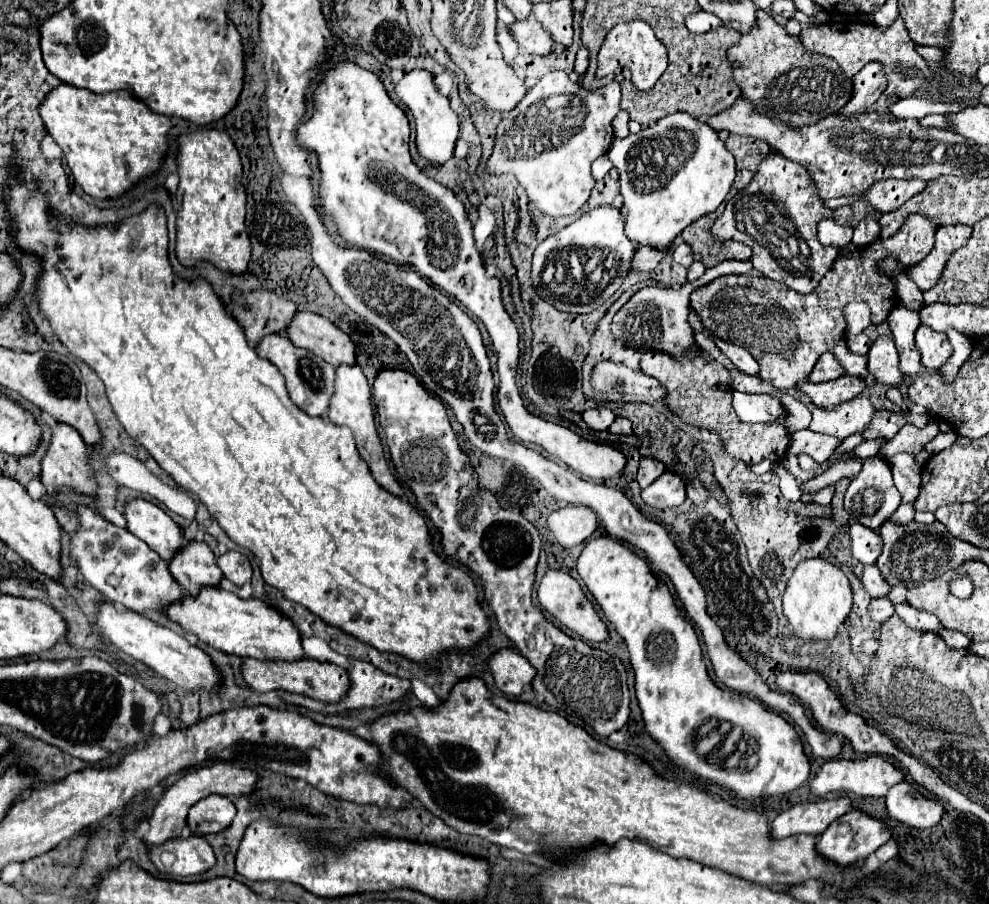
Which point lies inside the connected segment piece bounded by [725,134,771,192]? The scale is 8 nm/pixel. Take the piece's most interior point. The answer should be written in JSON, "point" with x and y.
{"point":[748,152]}

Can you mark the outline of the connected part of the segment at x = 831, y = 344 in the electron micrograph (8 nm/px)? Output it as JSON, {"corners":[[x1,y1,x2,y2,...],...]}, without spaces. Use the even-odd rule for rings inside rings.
{"corners":[[919,212,909,214,895,236,879,238,853,252,841,252,819,288,807,296,787,290,785,284,777,284,765,276,721,276,691,294,691,308,713,336,747,346,761,366,761,380,773,384,777,390,787,390,805,382,815,362,825,352,833,352,843,362,849,375,869,382,867,358,849,352,843,340,843,310,849,302,867,302,871,322,876,326,883,324,891,308,897,304,897,294,893,278,879,268,879,262,887,256,895,256,899,266,911,268,931,252,935,230,937,226,927,216]]}

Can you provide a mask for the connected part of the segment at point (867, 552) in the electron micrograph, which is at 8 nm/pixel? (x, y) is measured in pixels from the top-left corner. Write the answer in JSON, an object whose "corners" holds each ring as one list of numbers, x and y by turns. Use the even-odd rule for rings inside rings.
{"corners":[[857,522,849,524,849,532,851,532,853,556,861,564,875,564,879,554,881,554,881,550,883,550,881,536,875,530,865,528,863,524,857,524]]}

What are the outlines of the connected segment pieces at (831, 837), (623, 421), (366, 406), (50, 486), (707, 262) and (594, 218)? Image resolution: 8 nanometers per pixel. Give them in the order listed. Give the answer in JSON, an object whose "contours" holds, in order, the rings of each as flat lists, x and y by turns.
{"contours":[[[853,808,851,812,847,812,845,816,837,818,833,824,829,824,829,828,819,836,817,852,827,860,833,860,833,862,845,866,845,864,853,864,857,860,865,860,879,846,883,846,889,838,891,838,891,830,887,828,885,822]],[[615,418,615,422,609,426,609,432,613,432,613,434,631,434,633,430,631,430,631,422,627,420,627,418]],[[343,364,341,368,337,368,337,380,335,380,335,394,331,398,331,406,329,406,329,412,327,412,329,420,337,426,347,426,353,436,355,436,355,442,357,442,357,450,361,454,361,458,369,464,369,470,373,474,373,478,385,488,389,490,391,494,395,496,401,496,405,494,403,486,395,480,395,476,391,474,389,470,389,464,385,460,385,452,383,452,383,444,381,444,381,438,377,434,377,428,375,428,375,420,373,420,373,404,371,404,371,386,365,378,365,374,361,372,359,366,347,366]],[[55,424,49,452,45,454,41,464,43,464,41,482,47,490,47,496,53,498,55,494,61,494,63,490,71,488,79,496,89,496,91,500,97,498,97,482,95,482,93,470,89,466,89,452,87,452,85,442,81,440,81,436,75,428,67,426,67,424]],[[695,224,683,230,681,238,693,248,695,260,701,262,705,268,713,268,713,264,719,264,723,260,749,260,751,258,751,250,745,244,733,242,733,240,721,242,717,238,695,238,693,228]],[[599,206,599,208,583,214,579,220,575,220,573,224,569,224,561,232,549,236,547,240,543,240,535,248,535,252,533,252,533,282,537,286,541,284,541,272,543,272,543,266,545,266,545,260,553,250,563,250,563,248,573,248,573,246,577,246,577,248,609,248,609,252,613,252,613,256,617,256,615,266,625,266,625,268,631,266,629,262,631,262,631,258,635,254,633,242,623,232,621,210,617,210,613,206]]]}

